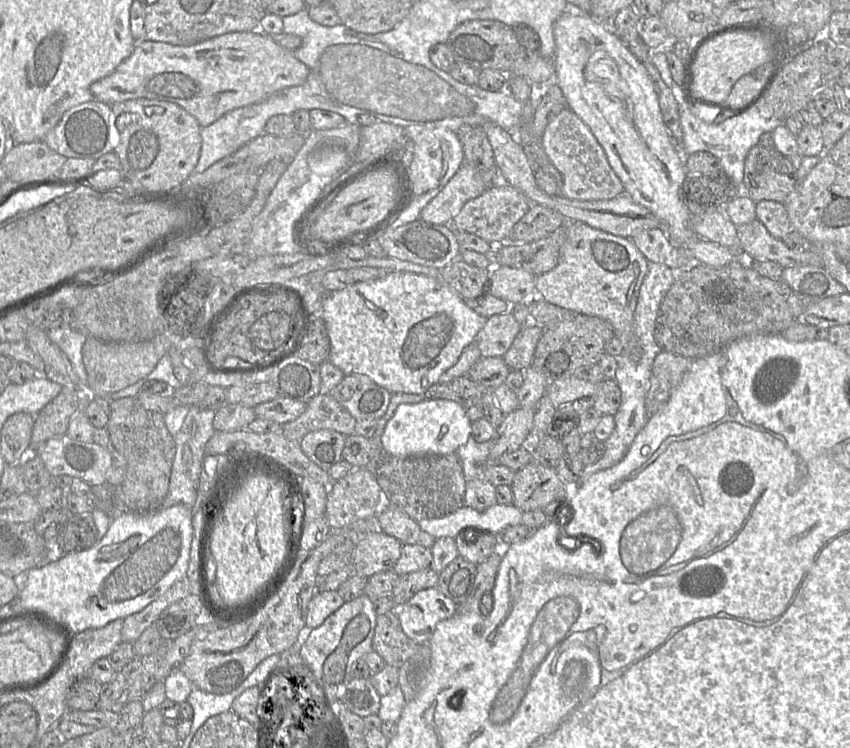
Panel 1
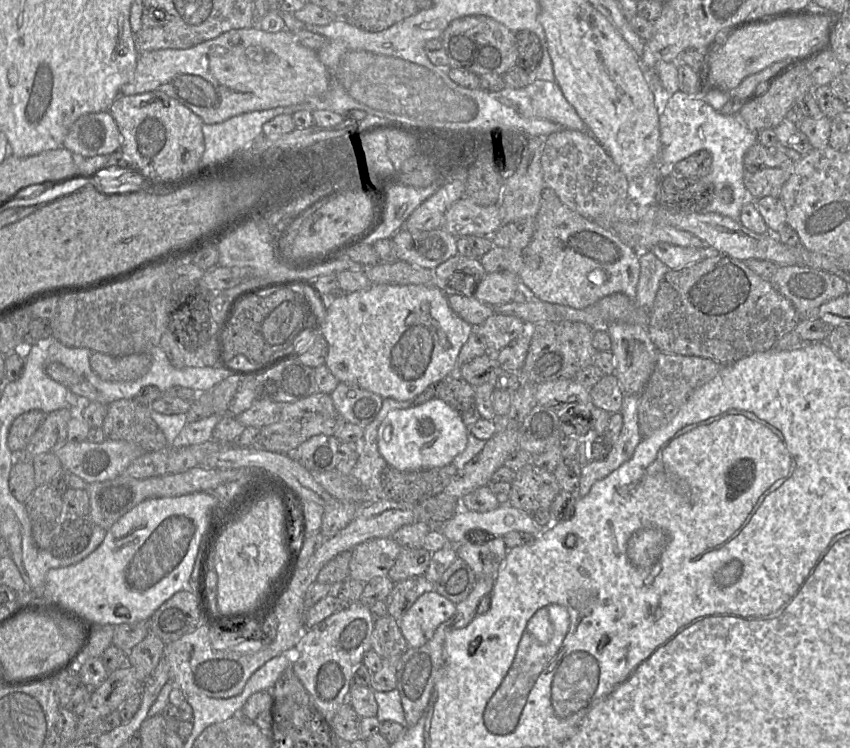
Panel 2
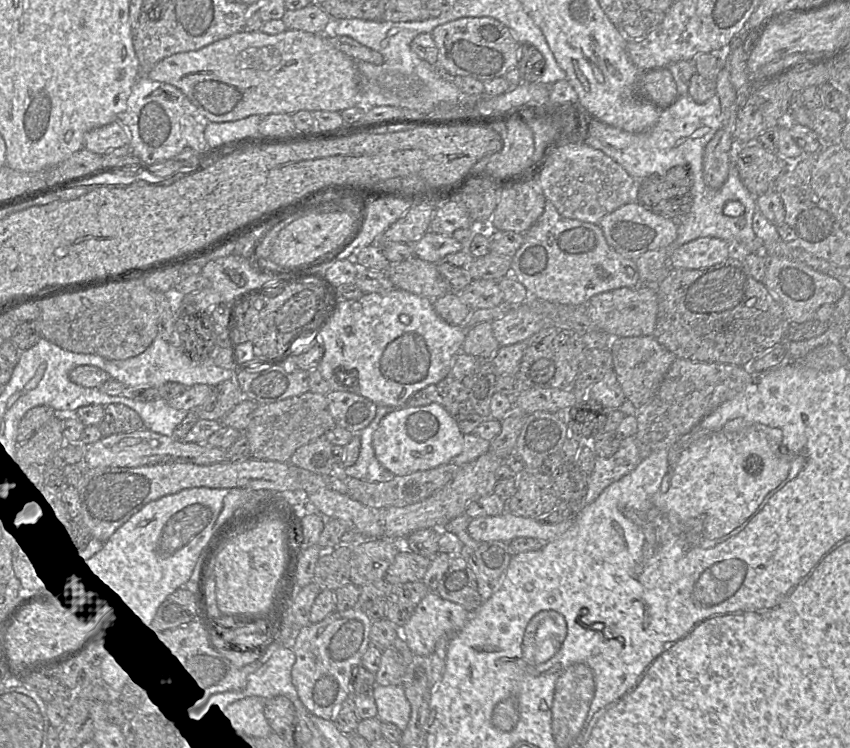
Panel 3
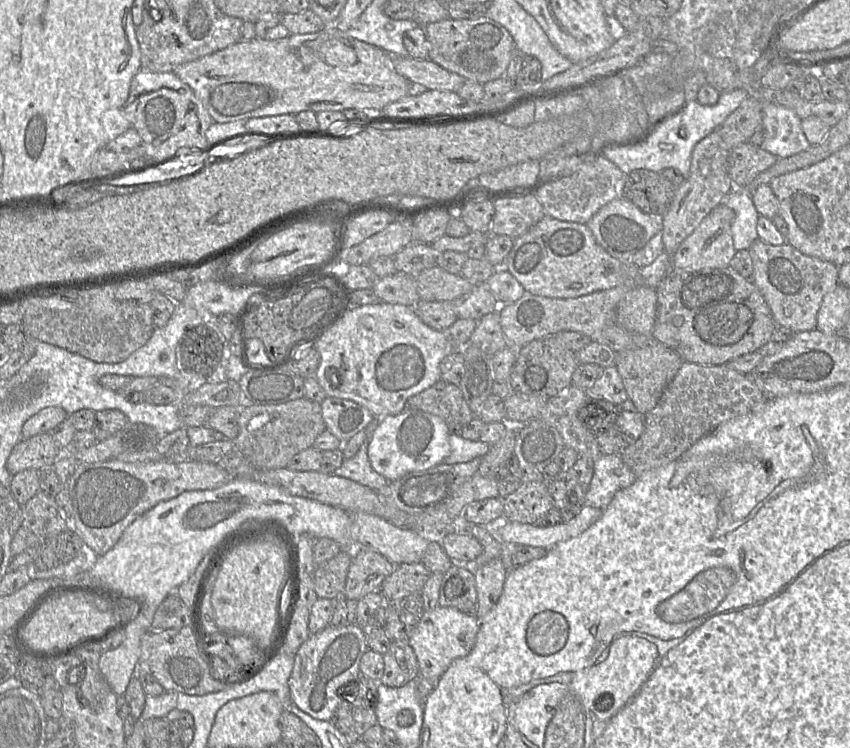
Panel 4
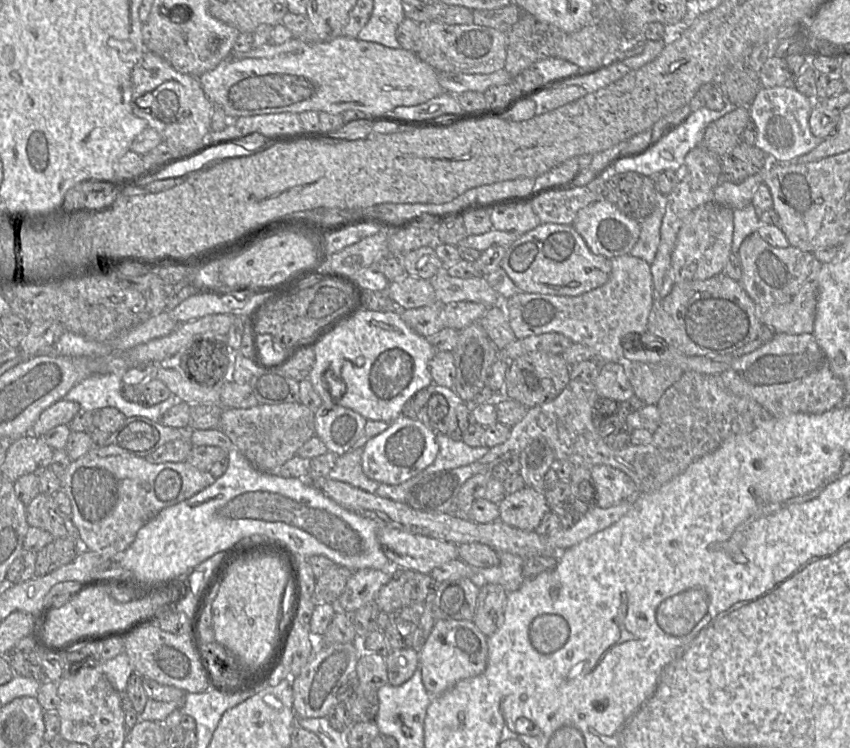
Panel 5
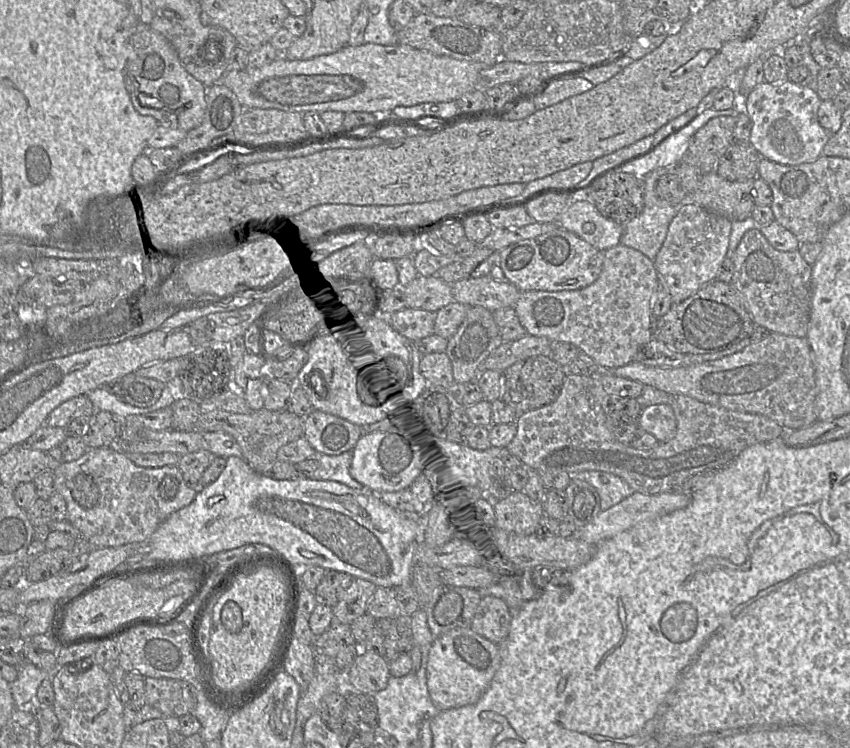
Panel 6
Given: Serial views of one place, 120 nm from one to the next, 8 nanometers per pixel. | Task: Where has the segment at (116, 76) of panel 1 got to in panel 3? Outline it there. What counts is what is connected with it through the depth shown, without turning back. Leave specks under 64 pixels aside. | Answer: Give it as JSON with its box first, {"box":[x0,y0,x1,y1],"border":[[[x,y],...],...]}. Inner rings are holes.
{"box":[142,29,362,122],"border":[[[244,29],[199,50],[168,56],[142,74],[177,87],[210,122],[237,121],[251,115],[292,115],[301,110],[341,112],[362,105],[361,75],[356,61],[335,48],[323,33],[286,29],[269,35]]]}

